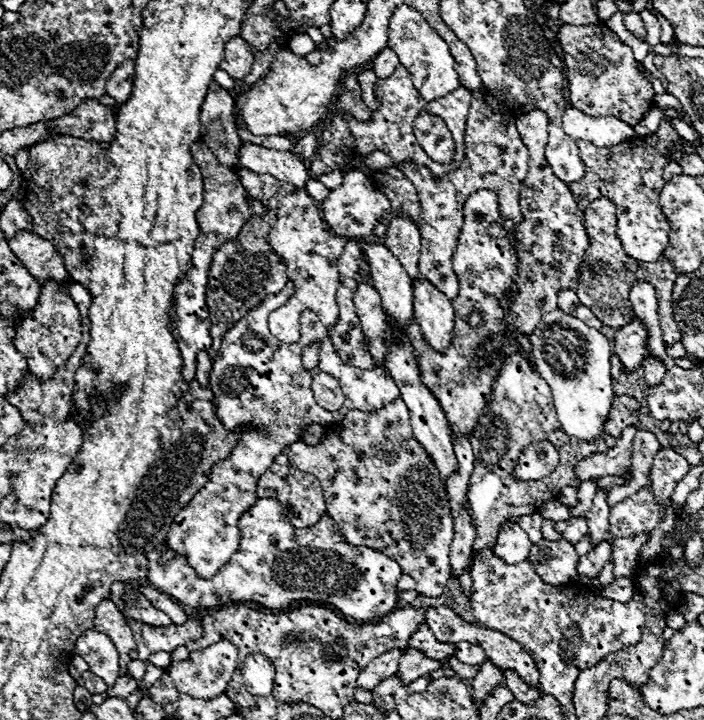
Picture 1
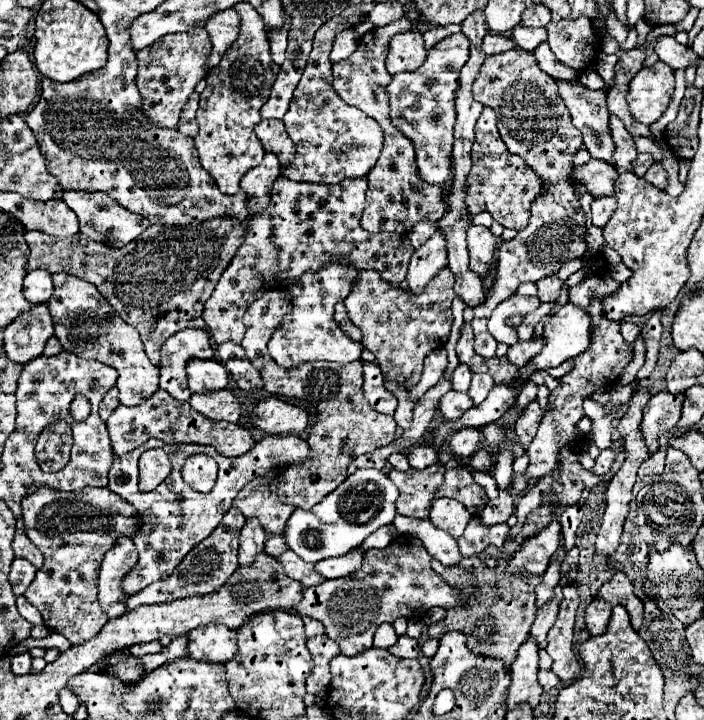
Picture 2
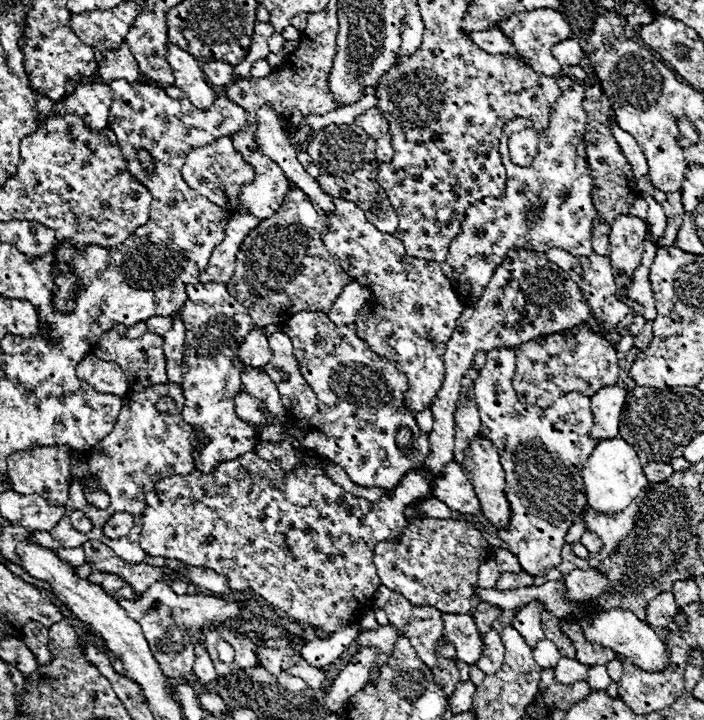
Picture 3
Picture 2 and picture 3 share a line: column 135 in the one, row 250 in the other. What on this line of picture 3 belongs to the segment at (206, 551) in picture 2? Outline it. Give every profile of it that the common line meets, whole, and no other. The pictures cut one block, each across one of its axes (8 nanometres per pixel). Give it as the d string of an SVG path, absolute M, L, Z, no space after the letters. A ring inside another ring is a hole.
M594 84L588 88L588 96L584 100L584 110L588 112L588 136L584 138L586 142L586 152L588 152L588 166L592 174L596 176L596 192L594 192L594 204L596 204L596 220L592 224L592 248L596 254L608 254L610 248L610 224L614 222L616 216L628 214L630 206L638 198L638 180L632 172L632 166L628 164L620 144L614 140L612 130L610 130L610 116L612 116L612 104L600 84Z

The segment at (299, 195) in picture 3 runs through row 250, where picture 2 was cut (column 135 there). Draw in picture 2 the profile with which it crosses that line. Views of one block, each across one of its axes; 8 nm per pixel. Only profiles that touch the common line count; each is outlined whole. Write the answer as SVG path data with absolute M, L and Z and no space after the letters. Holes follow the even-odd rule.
M212 218L176 228L152 224L124 248L92 242L80 232L70 238L26 232L24 240L30 250L26 254L26 272L40 268L50 274L66 272L92 282L114 306L118 316L140 332L150 362L160 366L160 348L164 340L184 330L190 320L202 316L204 302L210 298L222 272L244 242L246 228L248 218Z

